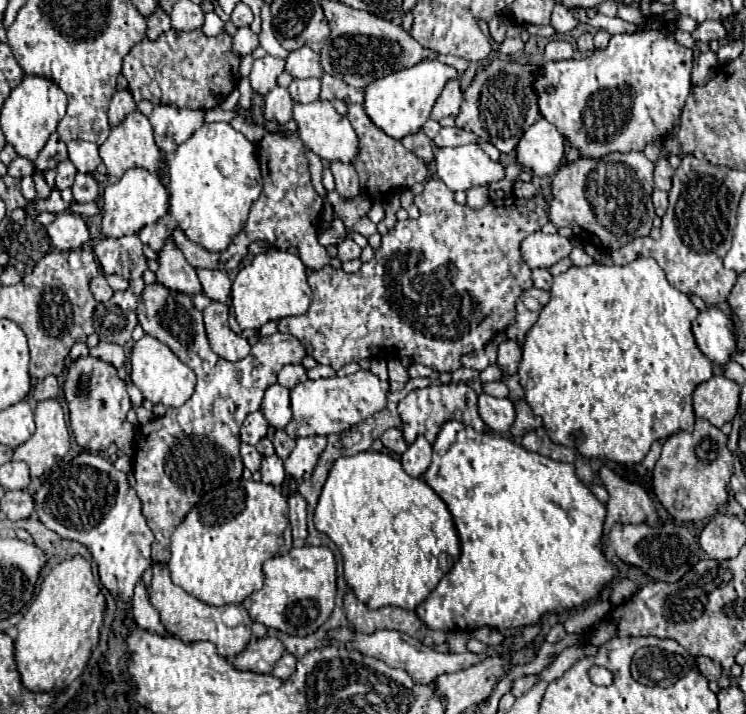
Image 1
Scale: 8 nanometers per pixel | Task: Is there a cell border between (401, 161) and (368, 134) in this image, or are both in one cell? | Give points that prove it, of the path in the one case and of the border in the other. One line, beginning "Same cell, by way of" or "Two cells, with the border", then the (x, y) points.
Same cell, by way of (397, 161), (381, 135)

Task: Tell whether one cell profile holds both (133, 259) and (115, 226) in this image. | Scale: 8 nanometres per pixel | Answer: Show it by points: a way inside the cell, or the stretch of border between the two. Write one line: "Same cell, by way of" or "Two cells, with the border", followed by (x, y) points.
Two cells, with the border (101, 236), (111, 237), (112, 239), (119, 239), (123, 236), (137, 235)

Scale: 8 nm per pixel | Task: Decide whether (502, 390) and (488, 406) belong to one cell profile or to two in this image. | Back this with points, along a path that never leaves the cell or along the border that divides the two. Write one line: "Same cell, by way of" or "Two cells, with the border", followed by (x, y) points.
Two cells, with the border (480, 392), (497, 398), (509, 397)

